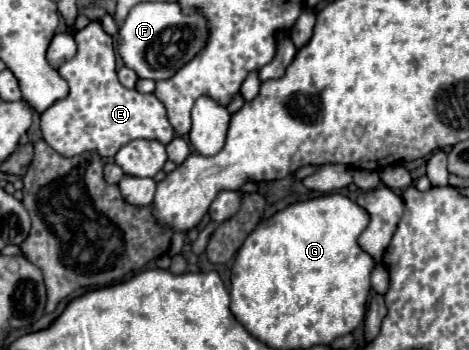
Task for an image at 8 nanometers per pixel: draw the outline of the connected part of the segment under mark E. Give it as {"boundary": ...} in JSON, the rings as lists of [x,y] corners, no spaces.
{"boundary":[[[92,21],[86,29],[78,31],[74,39],[78,53],[58,69],[60,77],[68,83],[70,93],[40,115],[44,141],[64,157],[74,157],[84,151],[94,151],[100,157],[114,157],[134,139],[168,145],[174,139],[174,129],[166,119],[164,105],[154,95],[142,95],[136,89],[120,85],[112,37],[104,33],[100,21]]]}

